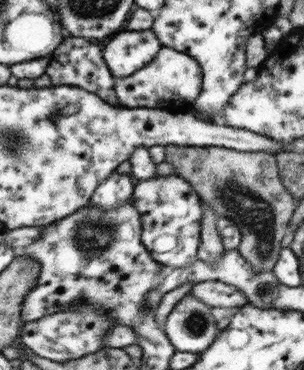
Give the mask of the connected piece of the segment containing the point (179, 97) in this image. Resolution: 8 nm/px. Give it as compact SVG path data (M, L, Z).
M162 47L154 60L130 76L115 79L115 95L127 108L158 108L166 111L189 110L202 88L202 71L199 62L175 49Z

